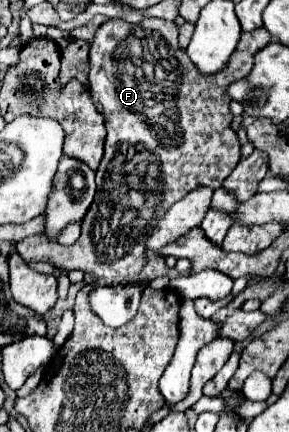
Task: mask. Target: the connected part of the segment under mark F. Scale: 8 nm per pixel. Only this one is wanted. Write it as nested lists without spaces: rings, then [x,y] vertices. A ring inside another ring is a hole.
[[[143,18],[137,24],[107,20],[97,28],[91,40],[91,68],[87,78],[93,102],[105,116],[107,126],[105,156],[97,168],[97,184],[103,184],[103,188],[95,194],[95,200],[83,218],[81,236],[75,244],[63,246],[45,234],[35,234],[17,242],[17,252],[23,260],[43,260],[59,270],[63,268],[67,272],[81,270],[85,274],[95,274],[101,284],[135,286],[143,266],[147,264],[147,238],[151,236],[155,222],[159,222],[159,218],[163,218],[163,214],[193,188],[219,188],[241,160],[239,140],[231,128],[231,98],[225,94],[225,88],[251,72],[253,54],[271,42],[271,34],[267,34],[263,26],[251,32],[241,32],[235,54],[231,54],[231,62],[227,62],[219,74],[199,74],[195,64],[187,58],[187,52],[179,46],[177,36],[179,26],[161,18]]]

